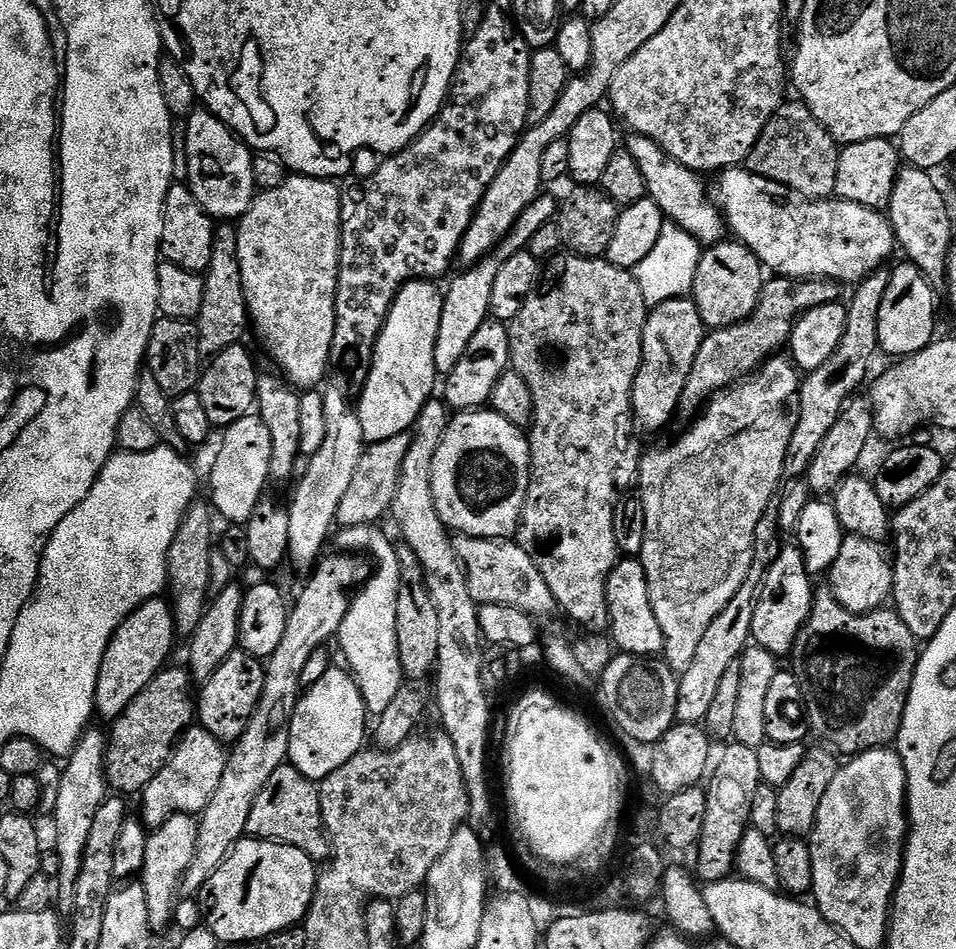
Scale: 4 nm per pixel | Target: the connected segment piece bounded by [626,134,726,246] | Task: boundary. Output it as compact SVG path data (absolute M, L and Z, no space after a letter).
M629 135L626 151L638 162L638 170L642 170L642 178L648 183L648 196L657 206L664 211L665 217L677 228L686 230L702 246L719 244L726 236L726 221L713 197L710 195L710 188L703 184L701 173L693 172L691 168L682 166L677 160L669 160L668 155L660 149L654 141L645 136Z

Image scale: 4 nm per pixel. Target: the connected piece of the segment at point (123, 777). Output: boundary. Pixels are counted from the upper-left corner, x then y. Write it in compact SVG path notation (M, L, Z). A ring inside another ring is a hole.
M172 667L161 668L159 674L150 682L150 686L146 686L146 690L142 690L142 694L138 694L138 698L134 698L134 702L130 702L128 709L111 725L112 733L110 731L107 733L104 775L113 793L123 794L128 798L143 793L144 787L156 777L158 770L162 770L162 766L166 766L166 762L172 757L172 751L179 744L180 737L193 727L194 681L187 667Z

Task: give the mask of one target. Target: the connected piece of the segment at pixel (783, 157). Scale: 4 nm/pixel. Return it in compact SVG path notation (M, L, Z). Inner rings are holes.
M786 102L766 122L754 150L750 150L746 167L775 184L797 192L806 200L826 200L835 193L841 145L810 114L803 102Z

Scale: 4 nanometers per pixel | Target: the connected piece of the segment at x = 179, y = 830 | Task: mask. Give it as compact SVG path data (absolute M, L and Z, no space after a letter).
M178 814L170 818L148 837L146 862L140 871L138 880L146 890L146 910L150 910L150 922L153 929L160 930L173 923L178 897L182 892L184 875L190 870L198 850L198 830L200 822L197 817Z

